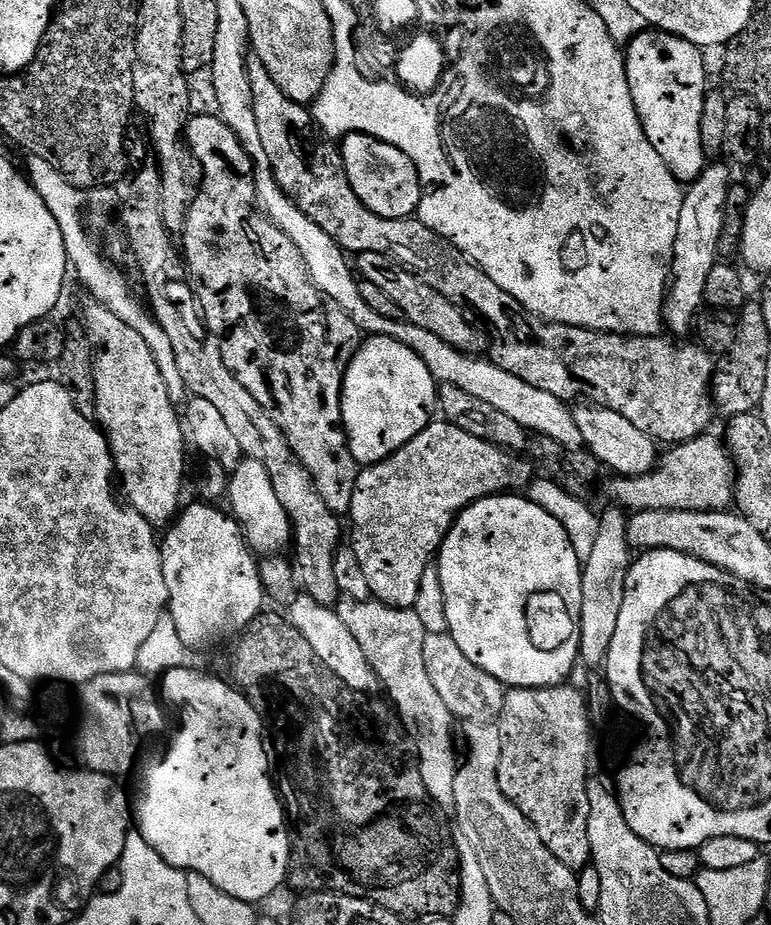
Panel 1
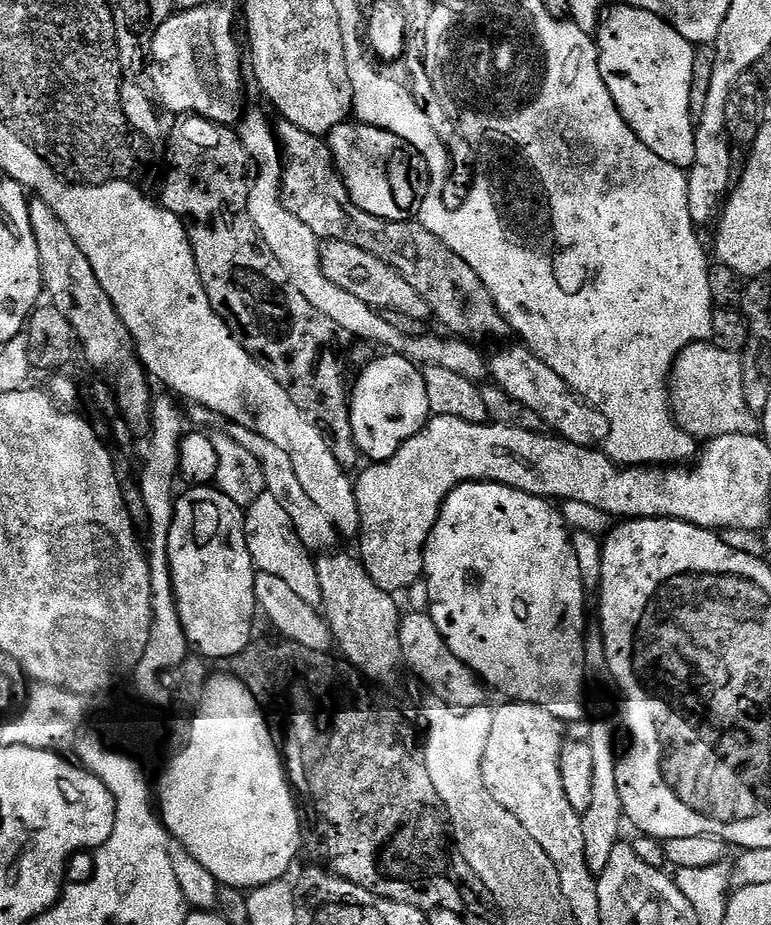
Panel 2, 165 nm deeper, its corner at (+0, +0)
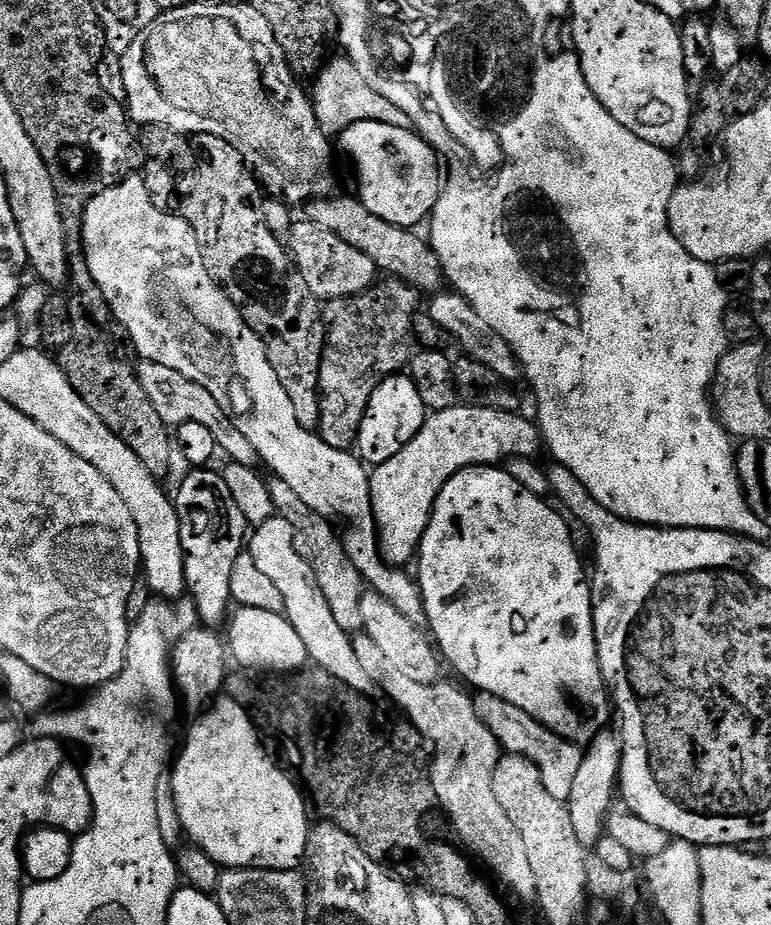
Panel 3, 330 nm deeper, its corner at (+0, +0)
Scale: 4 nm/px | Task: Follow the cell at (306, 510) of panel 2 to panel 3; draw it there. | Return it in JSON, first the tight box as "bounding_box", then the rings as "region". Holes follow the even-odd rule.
{"bounding_box":[136,360,261,468],"region":[[[140,360],[136,373],[142,382],[142,390],[146,390],[146,398],[150,398],[154,410],[158,410],[158,418],[162,418],[164,424],[179,426],[184,423],[198,422],[199,425],[206,426],[207,430],[210,430],[217,449],[221,453],[225,452],[231,463],[241,464],[247,468],[256,468],[261,463],[260,456],[254,450],[254,446],[250,446],[246,434],[242,434],[242,430],[234,426],[226,410],[222,410],[222,406],[214,402],[214,394],[198,386],[198,382],[194,382],[191,376],[183,376],[178,374],[178,370],[170,370],[170,366],[158,366],[158,362],[149,360]]]}

